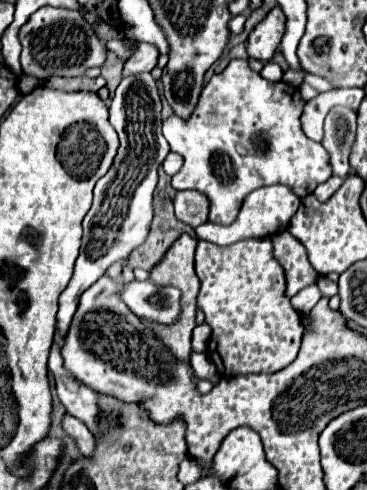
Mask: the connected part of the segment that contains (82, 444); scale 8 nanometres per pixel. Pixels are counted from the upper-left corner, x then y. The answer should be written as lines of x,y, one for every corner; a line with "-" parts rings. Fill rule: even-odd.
65,414
63,420
61,420
61,426
63,426
63,430
75,440
75,446
79,448
81,454
85,454
85,456
91,456
91,454
93,454
95,438
91,436
89,428
87,428
81,420
77,420
77,418

